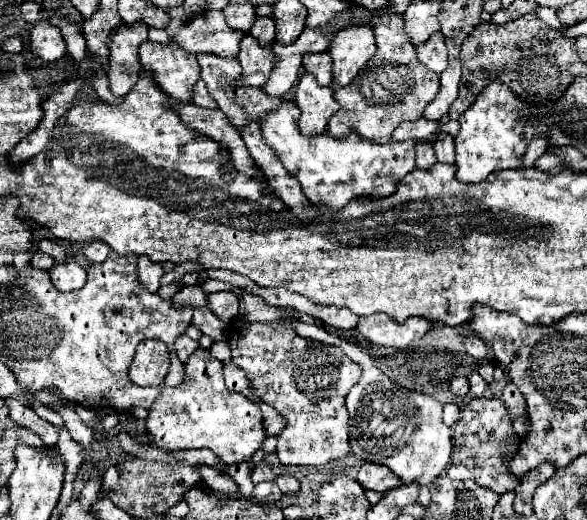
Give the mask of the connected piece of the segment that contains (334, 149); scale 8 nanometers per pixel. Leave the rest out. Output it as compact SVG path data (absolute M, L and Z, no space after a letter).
M283 101L283 107L269 113L267 117L263 117L263 121L261 121L263 139L277 153L277 157L281 159L285 169L301 183L307 199L313 205L325 205L329 209L329 213L339 213L351 199L389 197L391 193L395 193L399 181L415 169L415 145L421 143L417 139L409 139L409 141L401 141L401 143L389 141L385 145L377 145L373 141L363 141L363 137L357 137L357 135L349 135L349 137L341 137L341 139L337 139L337 137L305 137L299 133L297 121L299 121L299 107L293 101Z

